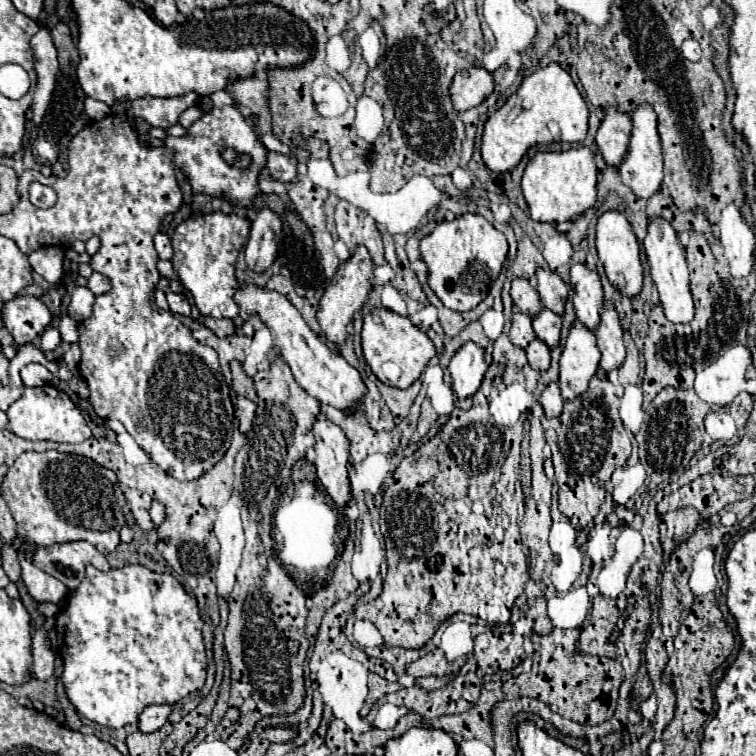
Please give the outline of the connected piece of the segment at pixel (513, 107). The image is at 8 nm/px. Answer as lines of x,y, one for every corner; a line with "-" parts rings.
547,64
525,76
517,92
489,116
481,140
481,156
489,170
507,172
519,164
523,154
541,142
581,142
587,134
587,104
581,98
575,82
559,64

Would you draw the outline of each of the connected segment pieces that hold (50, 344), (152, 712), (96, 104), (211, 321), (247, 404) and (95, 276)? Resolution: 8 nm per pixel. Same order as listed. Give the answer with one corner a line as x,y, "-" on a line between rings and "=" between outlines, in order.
47,328
43,338
41,338
41,350
43,352
49,352
49,350
55,350
61,342
61,334
57,328
=
147,706
147,710
143,710
141,716
139,716
137,728
143,730
145,734
159,730
165,724
171,710
173,710
171,706
=
87,98
85,100
85,112
91,120
99,120
103,116
107,116
111,112
111,108
105,104
105,102
99,102
99,100
93,100
93,98
=
201,316
201,322
209,328
209,330
213,330
219,338
225,338
225,336
231,336
233,332
235,332
236,327
233,319
232,320
215,320
215,318
207,318
207,316
=
238,396
235,400
235,415
239,418
239,430
245,434
255,418
255,402
251,402
249,398
=
93,272
91,278
87,280
87,288
89,288
95,296
101,296
101,294
105,294
105,292
111,290
111,280
109,280
107,276
99,274
99,272

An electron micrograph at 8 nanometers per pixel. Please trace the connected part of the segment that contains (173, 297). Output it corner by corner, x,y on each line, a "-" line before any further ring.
169,292
167,294
167,302
169,302
169,310
173,314
181,314
181,316
191,316
191,304
183,294
175,294

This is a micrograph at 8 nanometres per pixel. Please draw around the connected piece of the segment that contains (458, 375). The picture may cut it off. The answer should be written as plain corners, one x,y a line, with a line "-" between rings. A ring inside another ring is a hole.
465,342
449,362
449,374
453,380
453,392
457,398
469,398
481,386
487,370
485,350
475,342

